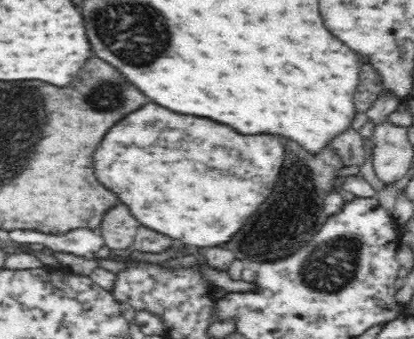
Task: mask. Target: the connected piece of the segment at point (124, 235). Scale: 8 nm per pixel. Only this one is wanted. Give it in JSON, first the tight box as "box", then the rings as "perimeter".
{"box":[101,206,139,250],"perimeter":[[[119,206],[109,210],[109,214],[105,214],[101,224],[101,236],[110,249],[123,250],[131,246],[137,228],[139,222],[129,214],[127,206]]]}

